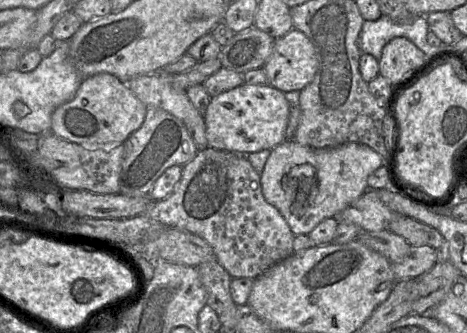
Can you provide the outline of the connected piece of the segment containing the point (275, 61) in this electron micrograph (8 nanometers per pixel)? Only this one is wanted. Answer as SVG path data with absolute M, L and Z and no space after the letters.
M291 29L287 34L275 39L272 53L264 66L267 84L282 92L301 91L312 82L318 69L315 47L300 30Z

